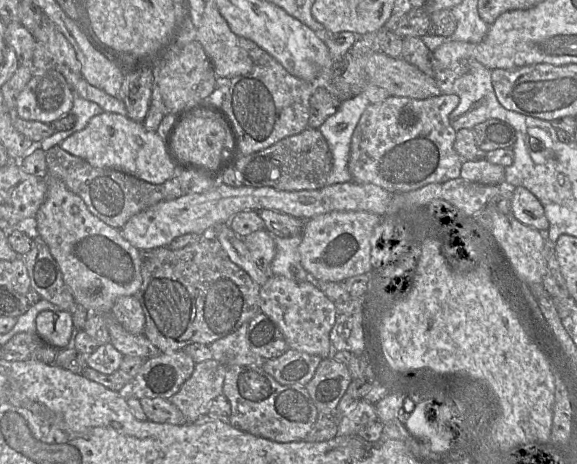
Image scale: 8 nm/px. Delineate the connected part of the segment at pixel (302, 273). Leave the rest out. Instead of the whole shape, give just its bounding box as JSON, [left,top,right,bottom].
[270,234,310,281]

